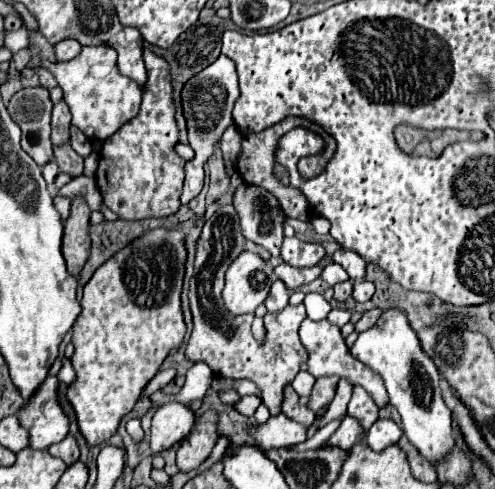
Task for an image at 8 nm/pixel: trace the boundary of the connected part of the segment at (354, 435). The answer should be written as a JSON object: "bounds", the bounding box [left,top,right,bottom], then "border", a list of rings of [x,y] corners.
{"bounds":[323,416,364,450],"border":[[[346,416],[340,424],[340,428],[332,434],[323,446],[335,446],[342,448],[342,450],[350,450],[354,442],[358,442],[360,438],[364,438],[364,430],[360,426],[358,420],[354,420],[352,416]]]}

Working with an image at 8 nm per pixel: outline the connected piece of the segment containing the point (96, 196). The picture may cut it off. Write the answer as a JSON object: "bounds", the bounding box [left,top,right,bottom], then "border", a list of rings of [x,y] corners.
{"bounds":[60,174,102,210],"border":[[[84,174],[74,178],[66,186],[62,186],[60,194],[68,196],[68,198],[78,198],[78,196],[86,198],[90,210],[100,210],[100,206],[102,206],[102,196],[100,196],[100,192],[96,188],[96,180],[84,176]]]}

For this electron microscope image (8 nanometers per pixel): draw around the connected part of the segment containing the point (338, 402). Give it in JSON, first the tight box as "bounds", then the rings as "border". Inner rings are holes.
{"bounds":[318,379,352,426],"border":[[[341,379],[337,385],[336,396],[330,402],[332,408],[328,408],[328,412],[324,414],[324,418],[318,424],[322,426],[322,424],[326,424],[326,422],[330,422],[330,420],[334,420],[338,416],[344,416],[346,414],[346,406],[350,402],[350,394],[352,394],[352,384],[348,384],[345,379]]]}

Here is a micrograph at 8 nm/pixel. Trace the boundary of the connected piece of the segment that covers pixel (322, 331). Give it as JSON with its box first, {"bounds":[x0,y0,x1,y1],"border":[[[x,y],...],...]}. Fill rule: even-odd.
{"bounds":[300,318,388,408],"border":[[[306,318],[302,324],[300,324],[300,342],[302,346],[306,348],[308,352],[308,372],[314,376],[314,378],[320,378],[320,376],[340,376],[340,378],[346,378],[348,382],[352,384],[360,384],[372,398],[374,402],[384,408],[388,406],[388,392],[384,388],[384,380],[380,380],[380,376],[376,372],[372,372],[372,368],[368,368],[366,364],[360,364],[358,360],[352,358],[342,334],[340,334],[340,328],[330,324],[328,320],[320,320],[320,322],[314,322],[310,318]]]}

